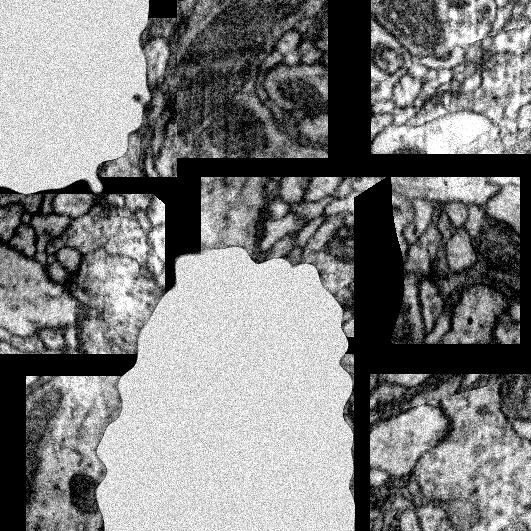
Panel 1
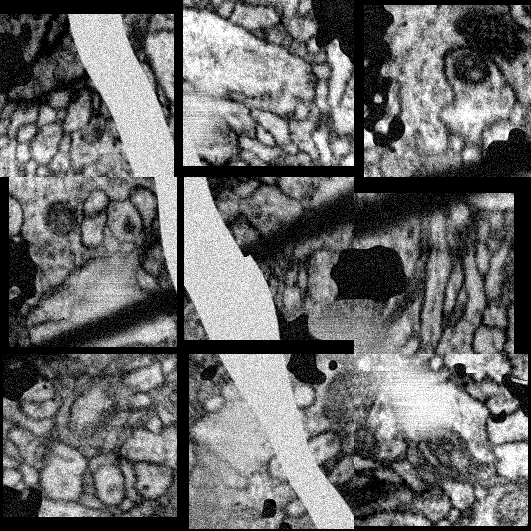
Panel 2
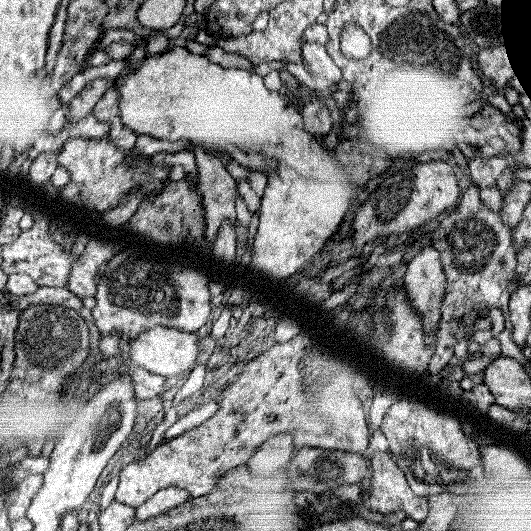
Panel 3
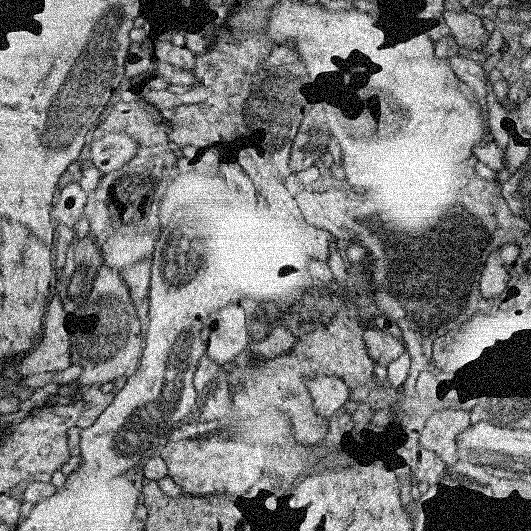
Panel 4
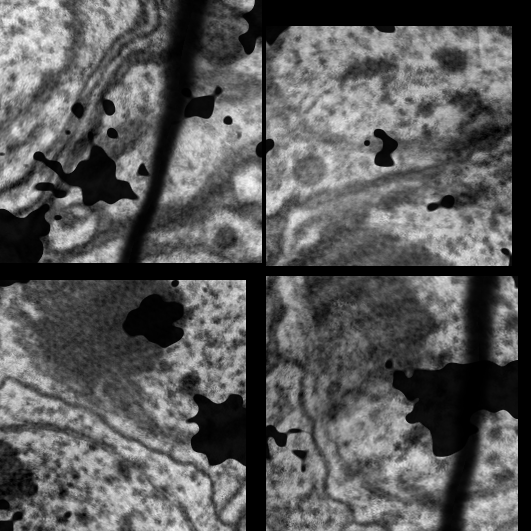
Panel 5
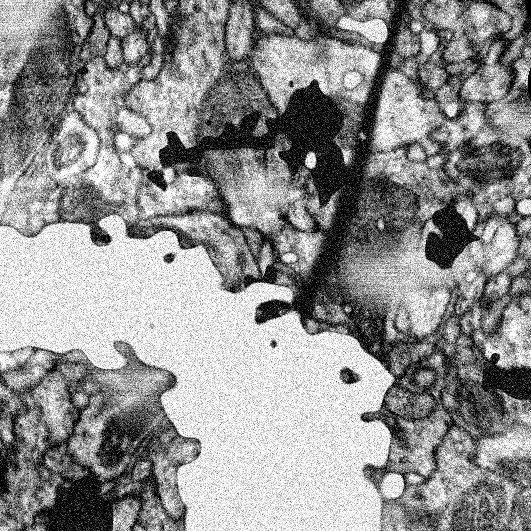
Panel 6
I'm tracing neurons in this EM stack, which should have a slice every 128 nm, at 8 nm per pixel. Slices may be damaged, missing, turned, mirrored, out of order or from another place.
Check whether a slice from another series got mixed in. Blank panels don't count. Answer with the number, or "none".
5

